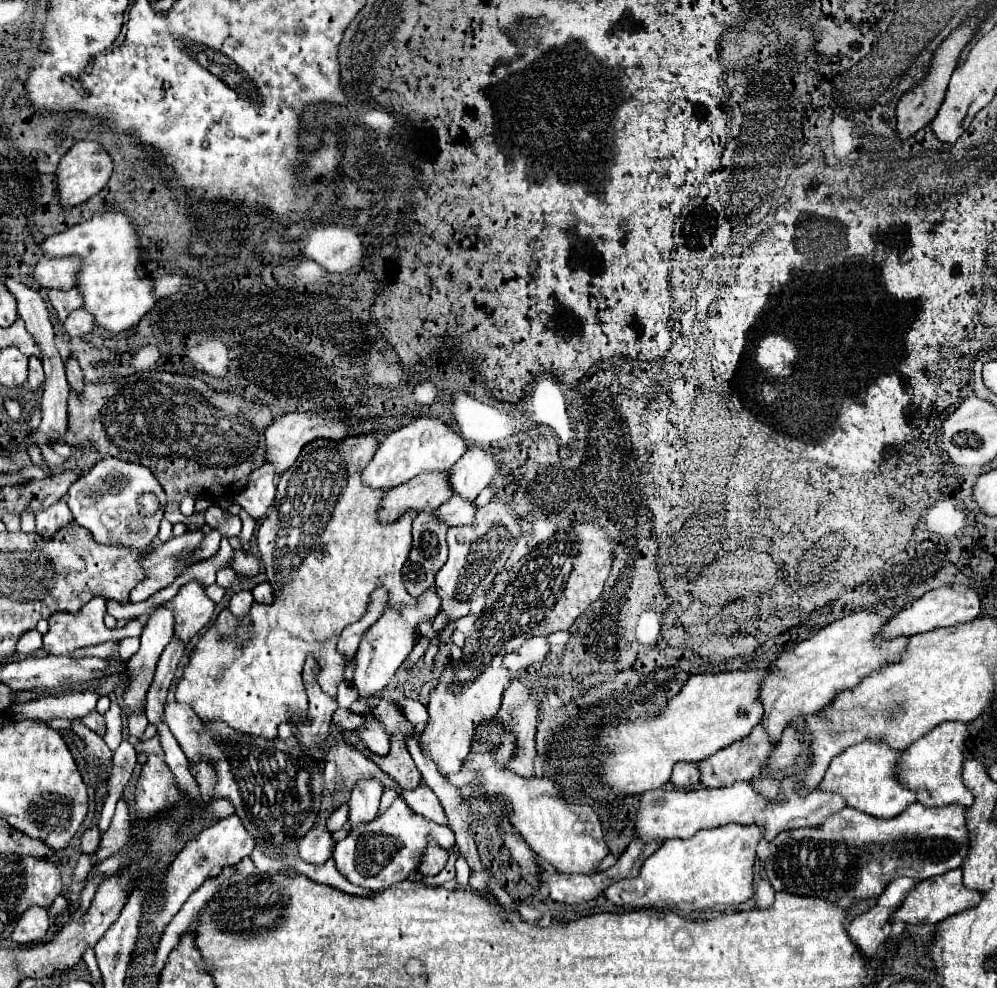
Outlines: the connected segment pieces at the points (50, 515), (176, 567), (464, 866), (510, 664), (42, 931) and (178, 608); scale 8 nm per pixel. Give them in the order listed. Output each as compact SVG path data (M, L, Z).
M57 501L55 505L43 509L43 511L37 511L35 513L35 519L37 519L37 533L45 539L53 537L63 525L71 523L73 521L73 515L67 507L65 501Z
M187 531L181 537L173 537L167 543L159 545L143 561L143 567L147 567L147 577L135 587L135 591L131 591L129 601L145 601L159 589L169 587L177 577L181 577L193 565L193 553L199 549L203 537L203 531Z
M459 857L455 862L456 880L460 887L466 887L470 878L470 868L463 857Z
M539 635L539 637L531 637L527 643L523 643L517 651L505 655L503 659L503 665L509 669L509 671L519 671L521 667L527 667L531 663L539 663L547 657L549 653L549 643L547 643L547 637L545 635Z
M31 907L23 913L19 919L15 931L13 931L13 941L19 945L27 943L39 943L45 939L49 931L49 915L47 909L43 907Z
M197 581L185 583L179 593L165 603L175 613L175 633L179 639L189 641L199 633L213 617L215 603L207 597L205 585Z

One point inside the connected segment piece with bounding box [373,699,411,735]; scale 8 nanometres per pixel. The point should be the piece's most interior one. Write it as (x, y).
(391, 716)

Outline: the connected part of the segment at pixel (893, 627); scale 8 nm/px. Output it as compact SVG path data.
M945 585L939 589L933 589L913 601L909 607L905 607L901 613L897 613L883 631L883 637L899 637L899 635L915 635L925 633L937 627L951 627L957 623L971 621L981 615L981 599L979 593L975 593L975 587L967 585Z

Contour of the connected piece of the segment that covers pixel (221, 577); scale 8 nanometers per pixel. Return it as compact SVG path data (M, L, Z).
M225 567L225 569L221 569L221 571L217 573L217 583L219 583L223 589L227 589L227 587L235 581L235 577L237 577L237 573L235 573L231 567Z

